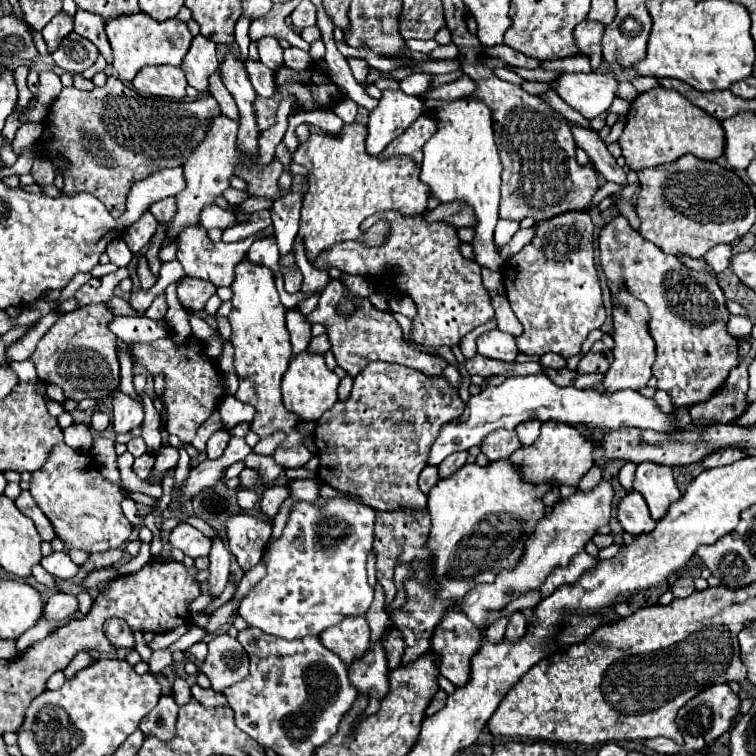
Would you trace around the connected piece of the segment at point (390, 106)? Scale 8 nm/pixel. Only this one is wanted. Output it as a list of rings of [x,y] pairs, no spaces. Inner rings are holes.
[[[401,89],[383,91],[379,105],[369,115],[367,125],[367,153],[379,155],[397,135],[401,135],[423,113],[419,97],[405,95]]]

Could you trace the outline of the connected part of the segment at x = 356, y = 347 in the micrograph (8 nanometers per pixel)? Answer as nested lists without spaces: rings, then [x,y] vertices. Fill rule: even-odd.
[[[331,279],[325,289],[319,295],[319,303],[315,311],[307,315],[309,323],[321,323],[327,329],[327,337],[331,343],[331,351],[337,359],[337,365],[347,371],[347,375],[353,379],[361,369],[365,369],[373,361],[389,361],[389,363],[401,363],[405,367],[415,367],[427,377],[441,377],[443,369],[449,365],[443,357],[437,355],[425,355],[413,347],[409,347],[403,341],[403,333],[399,323],[393,317],[393,311],[381,311],[369,303],[365,297],[353,297],[341,279]],[[351,299],[355,309],[351,313],[339,311],[339,301]]]

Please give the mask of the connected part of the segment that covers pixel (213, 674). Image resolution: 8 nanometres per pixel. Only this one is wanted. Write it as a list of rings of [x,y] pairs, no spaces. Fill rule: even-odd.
[[[223,633],[209,641],[209,653],[201,671],[211,679],[211,687],[215,691],[223,691],[247,677],[249,657],[237,639]]]

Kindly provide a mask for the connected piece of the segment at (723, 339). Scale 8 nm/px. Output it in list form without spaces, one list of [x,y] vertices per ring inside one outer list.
[[[623,215],[613,217],[599,233],[599,263],[607,277],[607,287],[611,297],[615,297],[621,289],[629,291],[633,297],[641,299],[649,309],[649,333],[657,345],[657,359],[653,363],[653,375],[657,377],[657,387],[667,391],[673,397],[675,407],[689,407],[701,401],[707,401],[725,381],[729,371],[737,365],[737,341],[735,337],[725,333],[725,325],[729,319],[729,311],[725,307],[725,295],[719,289],[717,281],[705,273],[693,271],[673,255],[661,253],[657,245],[645,241],[639,231],[635,231]]]

